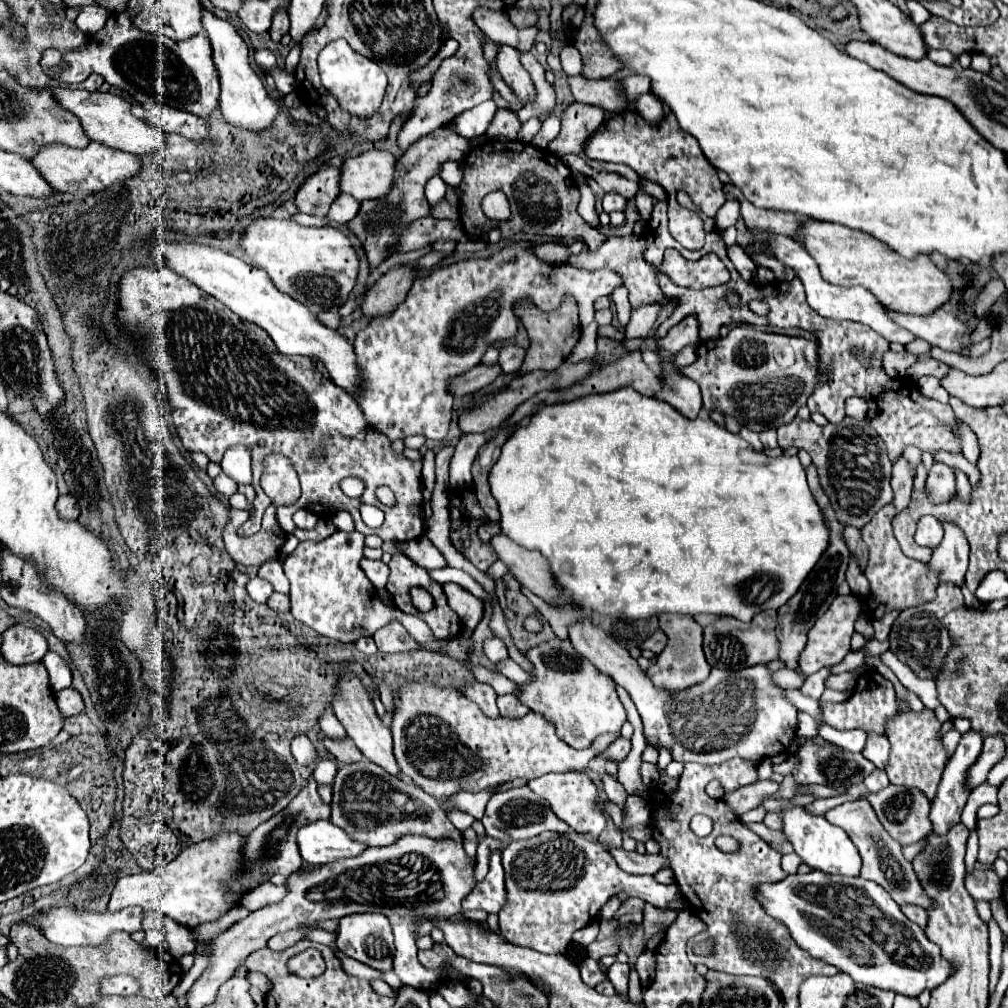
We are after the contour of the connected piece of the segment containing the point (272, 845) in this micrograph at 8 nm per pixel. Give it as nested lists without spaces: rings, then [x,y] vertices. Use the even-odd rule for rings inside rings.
[[[309,775],[305,789],[301,789],[301,793],[289,803],[289,807],[273,815],[273,819],[267,819],[265,823],[261,823],[261,827],[257,827],[245,839],[245,855],[249,855],[249,871],[253,871],[253,875],[277,875],[277,873],[285,877],[291,875],[303,863],[297,847],[297,831],[305,823],[329,819],[329,815],[331,815],[331,807],[323,803],[323,799],[317,793],[317,783],[313,775]]]

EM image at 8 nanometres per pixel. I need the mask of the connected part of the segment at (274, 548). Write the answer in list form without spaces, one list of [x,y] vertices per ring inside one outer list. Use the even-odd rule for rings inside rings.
[[[229,507],[229,521],[223,529],[223,543],[235,563],[241,563],[245,567],[261,567],[263,563],[279,557],[279,551],[285,541],[285,531],[275,519],[275,507],[269,507],[263,515],[263,527],[259,529],[259,533],[251,537],[239,537],[237,527],[243,525],[248,518],[247,509],[239,511]]]

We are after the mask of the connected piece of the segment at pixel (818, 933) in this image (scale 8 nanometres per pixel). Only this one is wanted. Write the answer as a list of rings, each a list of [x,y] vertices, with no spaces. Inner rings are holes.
[[[811,871],[807,875],[795,873],[779,883],[761,885],[757,899],[771,917],[789,927],[791,937],[801,949],[805,949],[815,959],[823,959],[825,963],[835,965],[839,971],[851,975],[855,983],[895,991],[905,997],[917,997],[921,991],[933,991],[945,983],[945,979],[955,971],[955,967],[941,957],[939,947],[927,939],[923,929],[911,923],[901,913],[899,905],[889,899],[889,893],[863,877],[825,875],[823,871]]]

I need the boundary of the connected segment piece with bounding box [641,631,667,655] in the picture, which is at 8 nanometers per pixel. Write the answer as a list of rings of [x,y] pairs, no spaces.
[[[655,631],[643,645],[641,645],[641,649],[649,649],[649,651],[653,651],[655,655],[659,655],[661,651],[663,651],[663,647],[665,647],[665,635],[661,633],[661,631]]]

